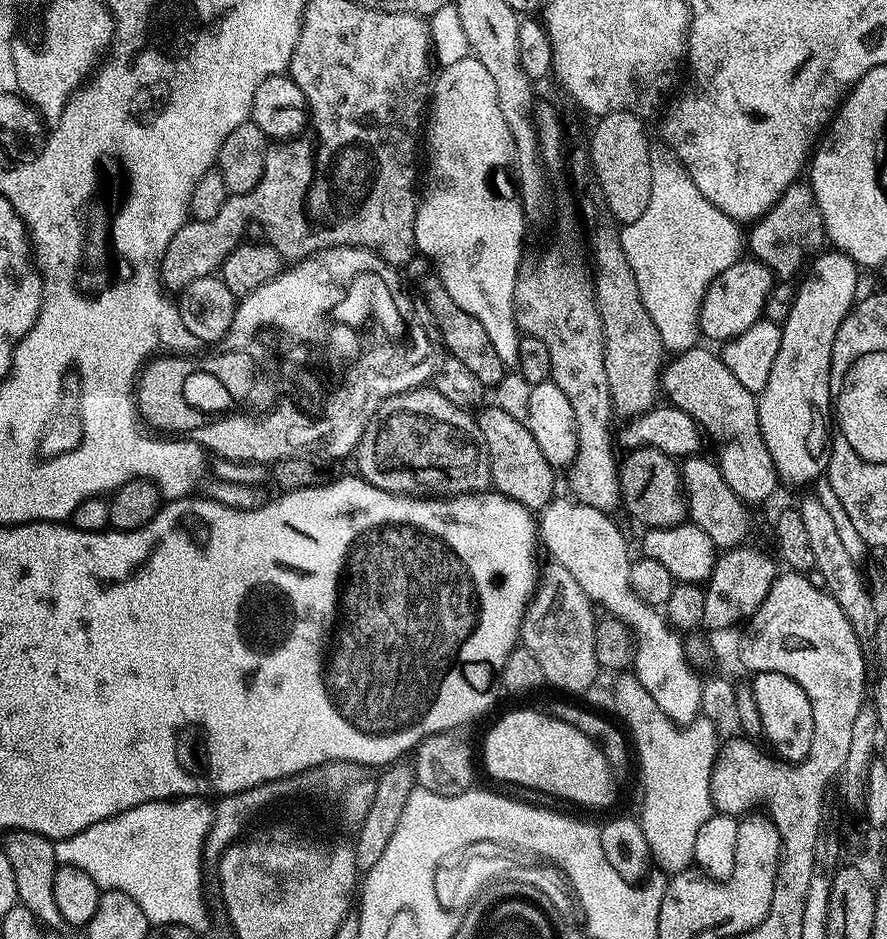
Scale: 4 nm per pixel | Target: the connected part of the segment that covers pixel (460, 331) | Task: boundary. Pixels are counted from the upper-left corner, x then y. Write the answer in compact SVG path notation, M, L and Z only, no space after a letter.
M428 274L428 277L421 282L420 292L424 295L424 304L428 307L437 330L440 331L439 343L442 342L448 347L445 348L447 355L458 358L458 362L464 363L469 368L470 374L474 374L474 378L478 378L478 382L485 389L495 388L498 382L502 382L506 367L502 359L498 358L494 344L490 342L490 337L486 334L482 323L478 322L474 315L462 310L462 307L450 298L450 294L446 294L446 286L442 286L442 282L435 274Z

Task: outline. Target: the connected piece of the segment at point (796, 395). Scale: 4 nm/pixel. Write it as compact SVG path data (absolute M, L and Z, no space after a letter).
M828 250L821 253L812 263L812 268L808 280L797 290L792 297L790 314L784 319L780 329L782 334L782 343L778 345L778 355L774 357L774 366L770 366L770 378L766 378L766 386L760 393L756 405L758 406L758 422L762 430L762 438L766 442L766 450L770 450L770 458L776 467L776 475L781 481L788 484L808 484L821 479L825 475L828 467L828 453L830 451L830 440L828 444L828 428L830 432L830 413L832 410L832 395L830 394L830 366L832 365L832 351L834 350L834 338L836 332L842 326L842 322L847 318L849 312L854 307L854 299L857 297L856 286L858 284L858 266L850 259L849 256L835 250Z

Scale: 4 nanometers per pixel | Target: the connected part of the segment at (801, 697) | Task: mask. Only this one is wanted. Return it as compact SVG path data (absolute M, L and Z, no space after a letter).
M757 672L751 677L754 702L758 704L758 714L762 718L763 739L769 740L771 751L781 760L789 764L801 764L810 754L810 742L814 742L814 710L810 710L810 698L806 698L806 690L794 682L794 678L786 678L786 674L777 672Z

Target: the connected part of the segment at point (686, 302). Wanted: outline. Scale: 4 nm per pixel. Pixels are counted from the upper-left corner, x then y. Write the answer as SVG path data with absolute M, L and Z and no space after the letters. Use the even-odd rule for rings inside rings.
M671 154L652 157L652 197L645 213L620 233L622 250L638 278L646 310L658 326L665 349L679 354L695 348L700 331L700 307L706 290L746 252L741 225L714 206L694 186L688 172ZM697 336L697 340L696 340Z

